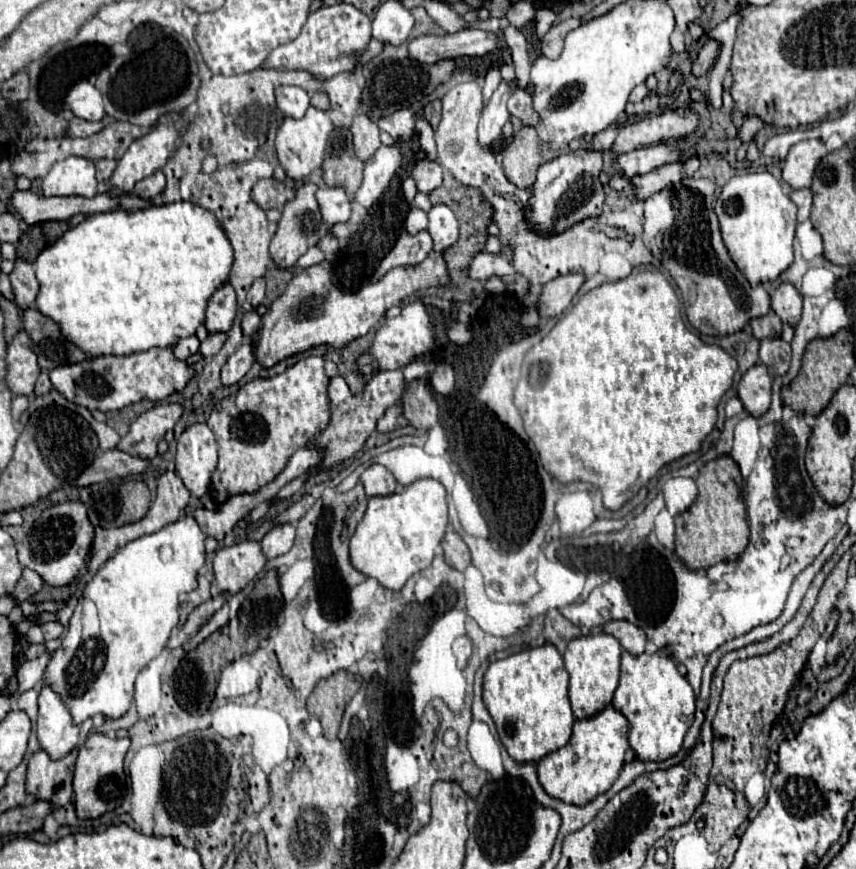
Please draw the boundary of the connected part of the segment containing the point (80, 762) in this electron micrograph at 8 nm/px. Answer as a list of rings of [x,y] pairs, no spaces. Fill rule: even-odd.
[[[90,734],[78,752],[74,766],[74,804],[78,818],[98,818],[108,810],[122,804],[126,796],[126,776],[124,776],[124,756],[128,752],[128,738],[108,738],[104,734]]]

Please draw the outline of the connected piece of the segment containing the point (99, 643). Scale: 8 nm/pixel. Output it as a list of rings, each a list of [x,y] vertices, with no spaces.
[[[184,514],[174,524],[120,546],[84,586],[82,598],[92,600],[98,610],[98,636],[84,636],[82,602],[78,602],[62,646],[54,652],[44,674],[44,682],[68,702],[76,724],[96,714],[120,718],[128,712],[134,680],[164,650],[172,628],[178,626],[180,598],[198,586],[196,574],[204,560],[204,534],[196,518]]]

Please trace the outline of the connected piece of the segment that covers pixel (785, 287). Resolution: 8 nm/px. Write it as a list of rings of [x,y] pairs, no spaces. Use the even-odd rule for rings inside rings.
[[[782,282],[772,292],[772,310],[782,318],[782,322],[796,324],[802,316],[802,294],[790,282]]]

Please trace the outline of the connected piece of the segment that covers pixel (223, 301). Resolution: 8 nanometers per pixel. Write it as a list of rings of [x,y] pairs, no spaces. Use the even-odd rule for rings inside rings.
[[[224,282],[210,298],[206,308],[206,328],[208,332],[228,332],[234,316],[238,312],[236,292],[230,282]]]

